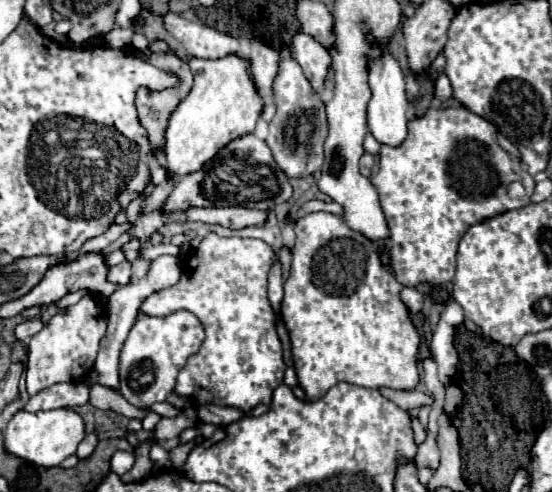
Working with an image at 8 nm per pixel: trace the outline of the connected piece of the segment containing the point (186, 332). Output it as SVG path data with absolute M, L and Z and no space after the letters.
M181 310L169 316L145 316L145 312L139 312L119 356L119 392L123 398L143 410L155 402L165 402L177 384L177 372L199 350L203 340L203 324L191 312Z

